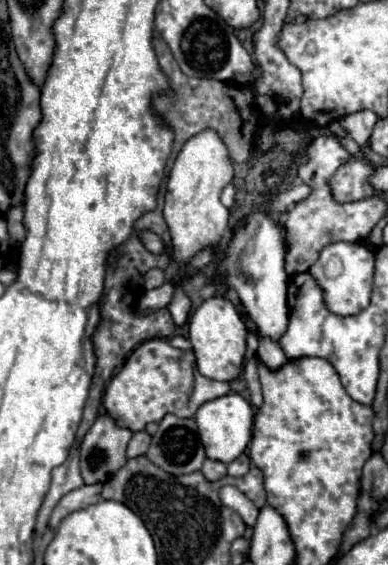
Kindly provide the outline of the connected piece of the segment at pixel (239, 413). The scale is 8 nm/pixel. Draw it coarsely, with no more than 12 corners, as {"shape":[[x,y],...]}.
{"shape":[[241,394],[199,406],[207,458],[229,464],[251,440],[253,410]]}

